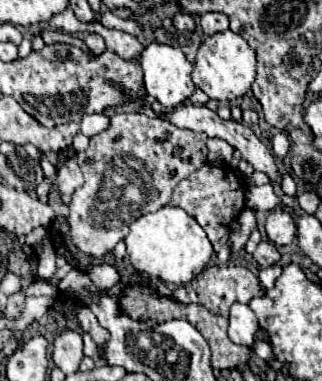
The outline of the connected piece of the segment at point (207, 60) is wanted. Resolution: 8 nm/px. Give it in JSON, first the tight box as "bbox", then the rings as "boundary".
{"bbox":[193,29,249,101],"boundary":[[[227,29],[225,33],[211,35],[203,41],[197,61],[195,61],[195,71],[193,71],[193,81],[195,85],[205,91],[211,99],[217,101],[231,101],[249,91],[249,45],[247,41]]]}

